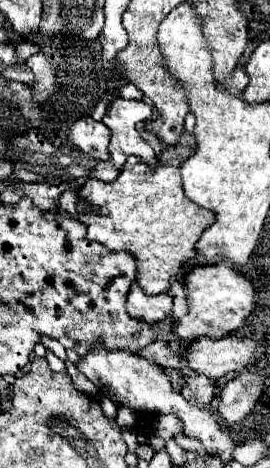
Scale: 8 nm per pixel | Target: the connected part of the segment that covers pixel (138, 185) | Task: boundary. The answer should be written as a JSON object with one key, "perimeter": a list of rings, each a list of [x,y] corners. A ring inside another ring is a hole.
{"perimeter":[[[186,116],[182,138],[176,146],[162,146],[156,170],[152,172],[142,160],[128,158],[120,176],[106,184],[100,180],[88,180],[78,192],[66,190],[56,202],[58,212],[72,218],[80,218],[88,228],[88,240],[106,246],[110,252],[128,252],[136,258],[136,282],[148,294],[160,294],[170,290],[170,280],[182,274],[184,262],[196,254],[194,244],[200,234],[216,220],[210,210],[190,202],[182,192],[180,166],[194,152],[194,116]],[[78,200],[88,204],[86,210],[78,210]]]}

